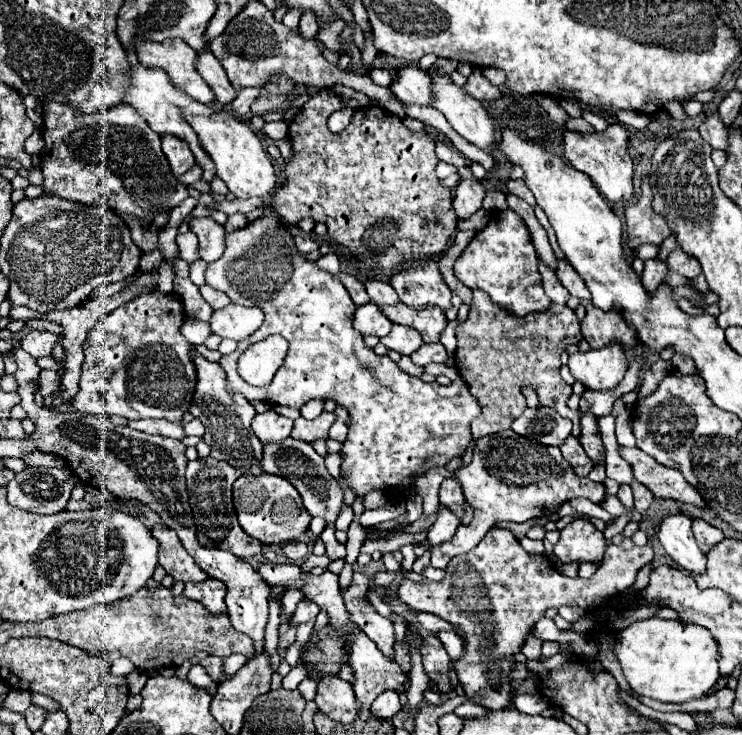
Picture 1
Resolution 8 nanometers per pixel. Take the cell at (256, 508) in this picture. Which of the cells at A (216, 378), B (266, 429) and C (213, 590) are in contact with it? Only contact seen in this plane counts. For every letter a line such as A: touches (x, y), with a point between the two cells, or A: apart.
A: touches (252, 474)
B: apart
C: apart

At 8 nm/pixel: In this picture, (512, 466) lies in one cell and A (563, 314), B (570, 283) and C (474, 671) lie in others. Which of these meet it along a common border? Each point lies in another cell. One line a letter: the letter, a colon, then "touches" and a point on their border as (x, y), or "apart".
A: touches (493, 434)
B: apart
C: touches (470, 549)

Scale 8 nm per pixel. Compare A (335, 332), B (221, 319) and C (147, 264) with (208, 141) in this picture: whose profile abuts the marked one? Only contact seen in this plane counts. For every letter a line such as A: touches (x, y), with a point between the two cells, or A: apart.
A: apart
B: apart
C: apart

